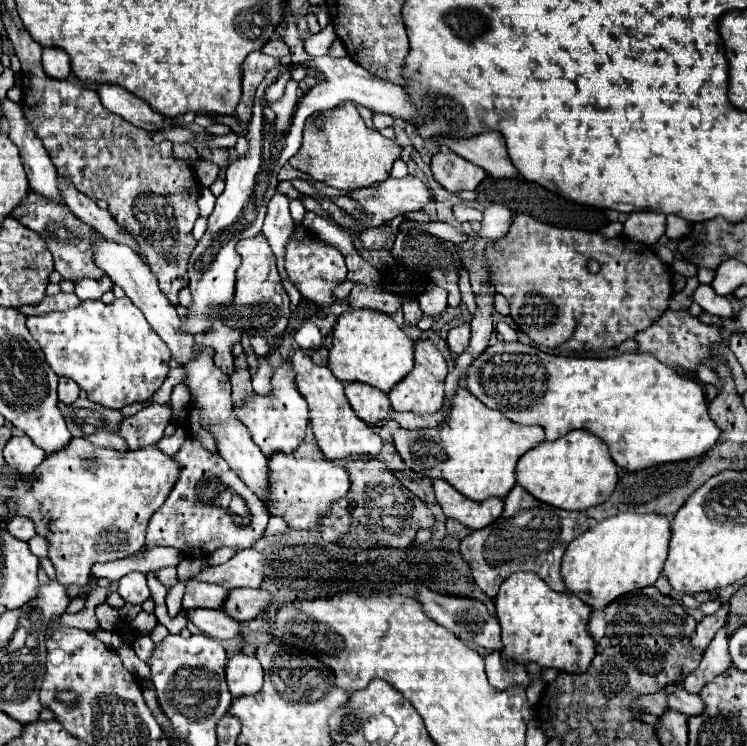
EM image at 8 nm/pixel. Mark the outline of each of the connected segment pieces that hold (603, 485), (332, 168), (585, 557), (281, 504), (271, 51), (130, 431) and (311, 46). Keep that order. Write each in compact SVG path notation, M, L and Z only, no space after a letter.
M573 430L557 442L541 442L525 452L517 462L517 484L537 500L561 510L587 510L605 502L617 484L617 466L597 436L585 430Z
M345 102L337 108L313 114L307 120L303 132L303 144L297 156L289 160L289 164L327 186L351 192L387 180L391 176L393 162L399 156L401 146L393 140L387 140L377 130L365 126L355 104Z
M623 512L597 522L567 546L561 576L567 592L579 596L591 608L605 608L617 596L653 586L663 572L671 538L671 518L661 514Z
M303 442L295 452L275 452L269 456L269 496L265 508L271 516L287 520L289 528L305 530L313 528L323 514L329 512L331 504L343 498L349 490L349 476L343 466L323 458L315 444Z
M273 36L273 38L271 38L271 40L261 48L261 52L269 54L269 56L275 56L275 58L283 58L283 56L289 54L289 46L287 46L281 38Z
M149 404L135 416L125 418L119 434L127 440L129 450L139 450L159 442L169 422L171 422L171 406Z
M327 24L319 34L313 34L305 40L305 52L309 56L323 56L325 52L329 52L329 46L335 42L335 32L333 26Z

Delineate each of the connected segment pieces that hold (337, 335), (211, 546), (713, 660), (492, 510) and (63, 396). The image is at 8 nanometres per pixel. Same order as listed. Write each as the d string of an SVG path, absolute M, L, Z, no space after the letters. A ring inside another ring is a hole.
M347 310L343 312L333 326L333 346L329 350L327 368L341 382L363 382L379 388L381 392L389 392L397 382L401 382L413 368L413 340L409 340L403 330L395 324L391 316L373 310Z
M187 438L185 444L173 454L173 460L179 464L179 478L169 492L165 504L151 516L147 528L147 548L171 546L177 548L183 556L201 558L215 552L217 548L251 548L263 534L269 514L263 508L263 502L249 492L241 478L229 468L229 464L219 456L197 444L197 440ZM219 488L231 488L233 494L243 498L247 514L239 516L227 508L219 506Z
M721 628L715 638L711 640L711 644L707 646L703 660L699 664L699 668L695 672L691 672L685 682L683 688L691 694L699 694L701 688L705 684L709 684L715 676L719 676L725 668L731 666L731 656L729 656L729 630Z
M433 480L433 488L445 516L465 524L471 530L481 530L489 526L493 520L501 516L503 506L505 506L503 498L487 498L485 502L469 500L445 480Z
M61 378L59 380L59 400L69 406L77 398L79 398L79 386L73 380L69 380L69 378Z

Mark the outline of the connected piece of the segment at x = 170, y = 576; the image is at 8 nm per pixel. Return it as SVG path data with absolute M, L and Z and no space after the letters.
M161 568L161 570L157 570L157 578L161 580L161 584L165 586L165 588L171 588L175 582L177 582L177 568Z

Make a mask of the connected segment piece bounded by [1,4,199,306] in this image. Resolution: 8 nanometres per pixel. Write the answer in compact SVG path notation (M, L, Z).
M1 4L3 12L3 24L7 30L9 40L15 46L15 54L21 60L21 90L23 100L21 108L25 112L25 118L29 120L35 134L45 144L45 150L49 152L51 162L55 164L57 172L69 178L79 192L89 196L91 200L105 200L109 204L109 214L113 214L115 222L127 230L135 242L141 248L141 254L147 258L147 264L151 266L151 272L159 280L161 292L169 298L173 306L179 304L179 290L189 284L187 280L187 262L197 246L197 240L193 238L191 230L195 220L199 218L197 198L199 198L199 184L195 182L193 170L187 168L185 162L179 162L173 158L171 142L159 142L155 144L149 136L149 132L135 128L131 122L123 120L117 114L111 114L103 108L99 96L89 90L81 88L73 80L53 80L43 72L41 66L41 52L43 46L37 44L23 24L15 24L9 10Z

